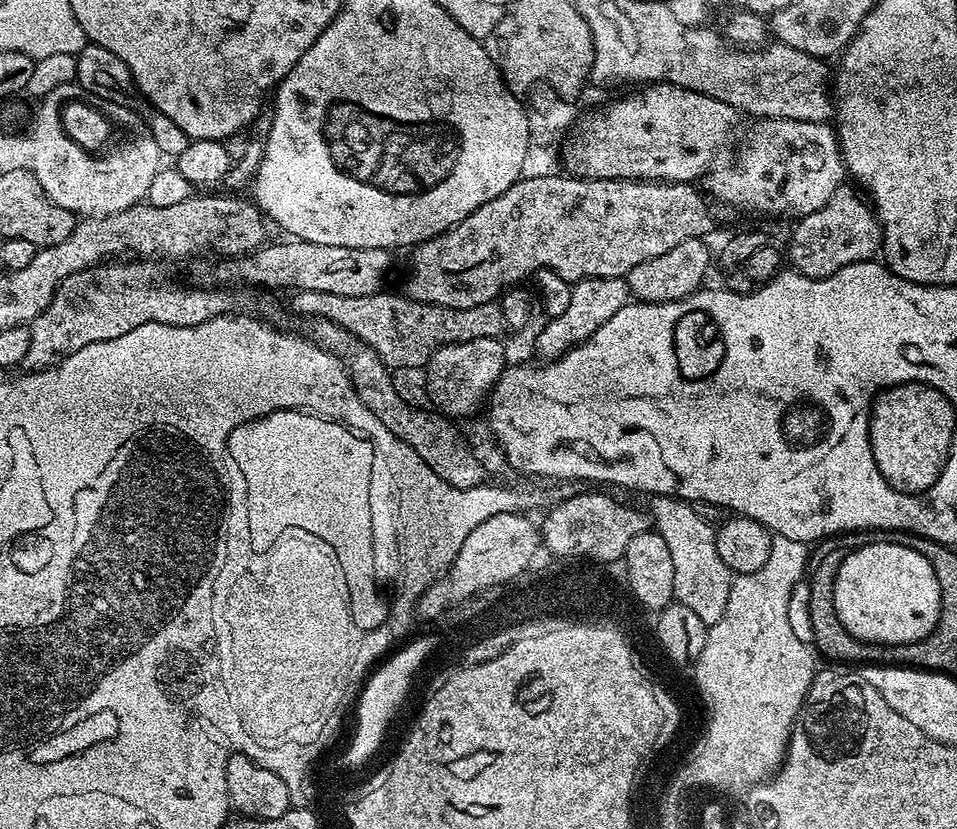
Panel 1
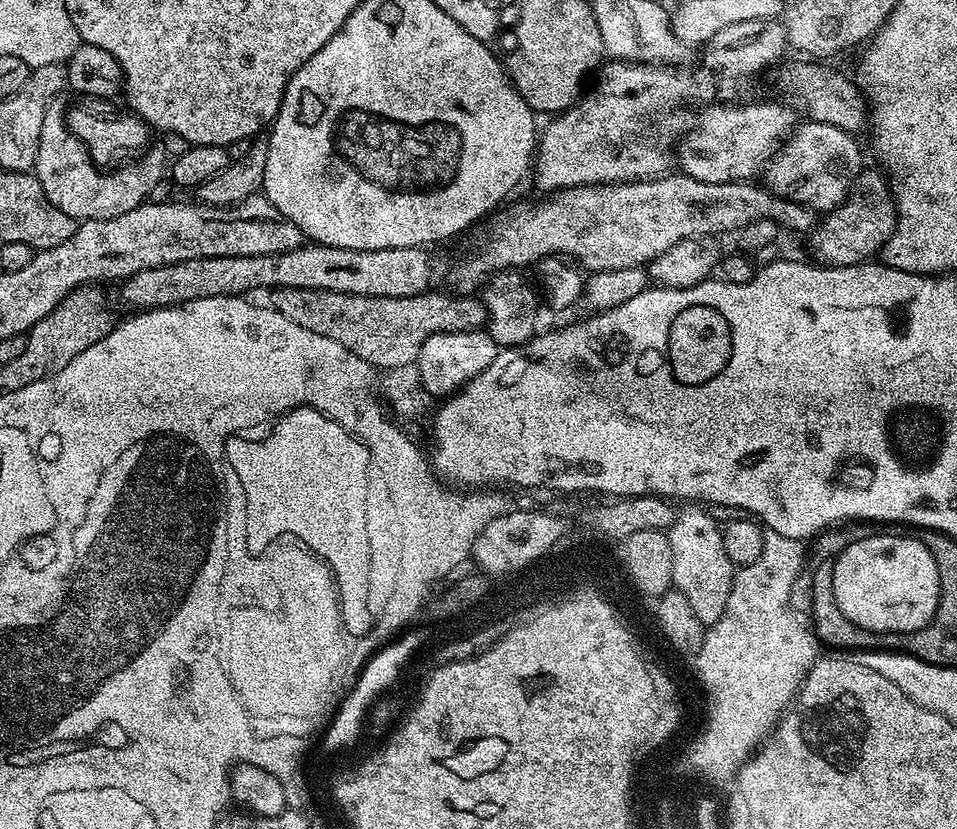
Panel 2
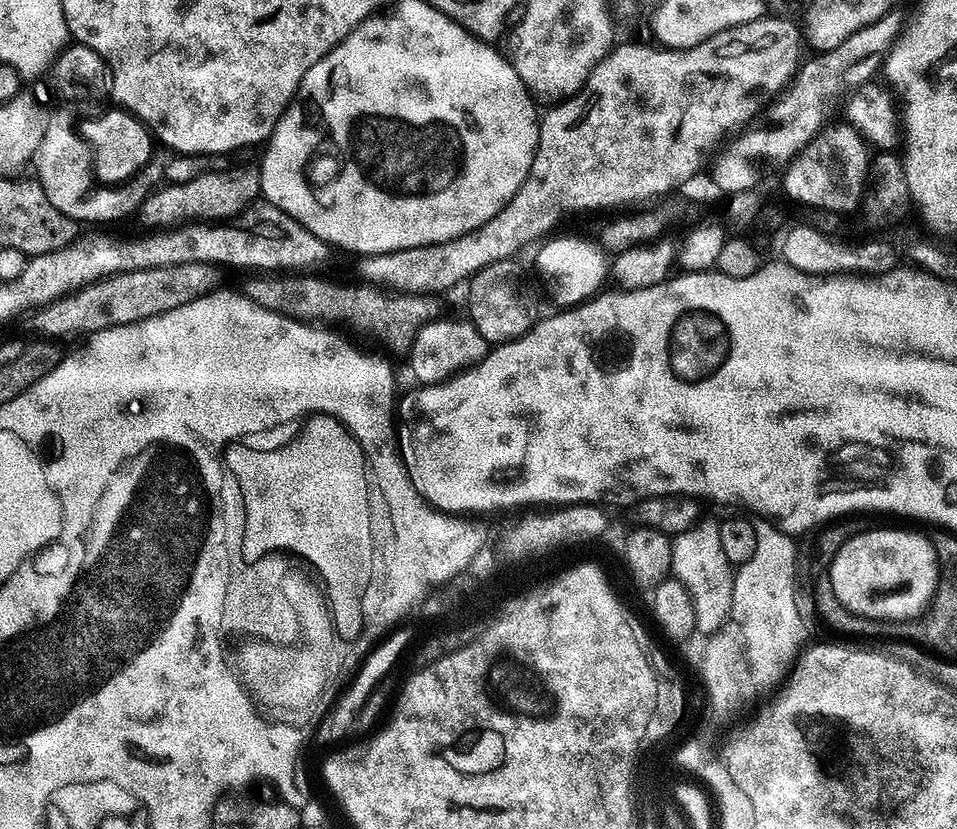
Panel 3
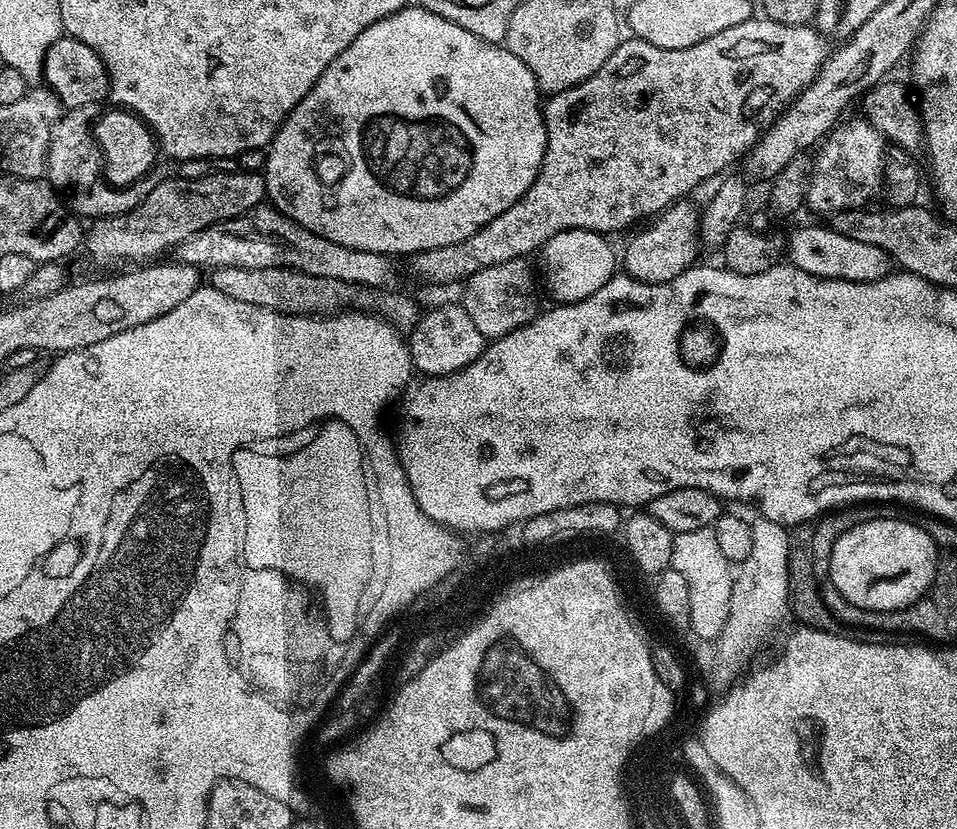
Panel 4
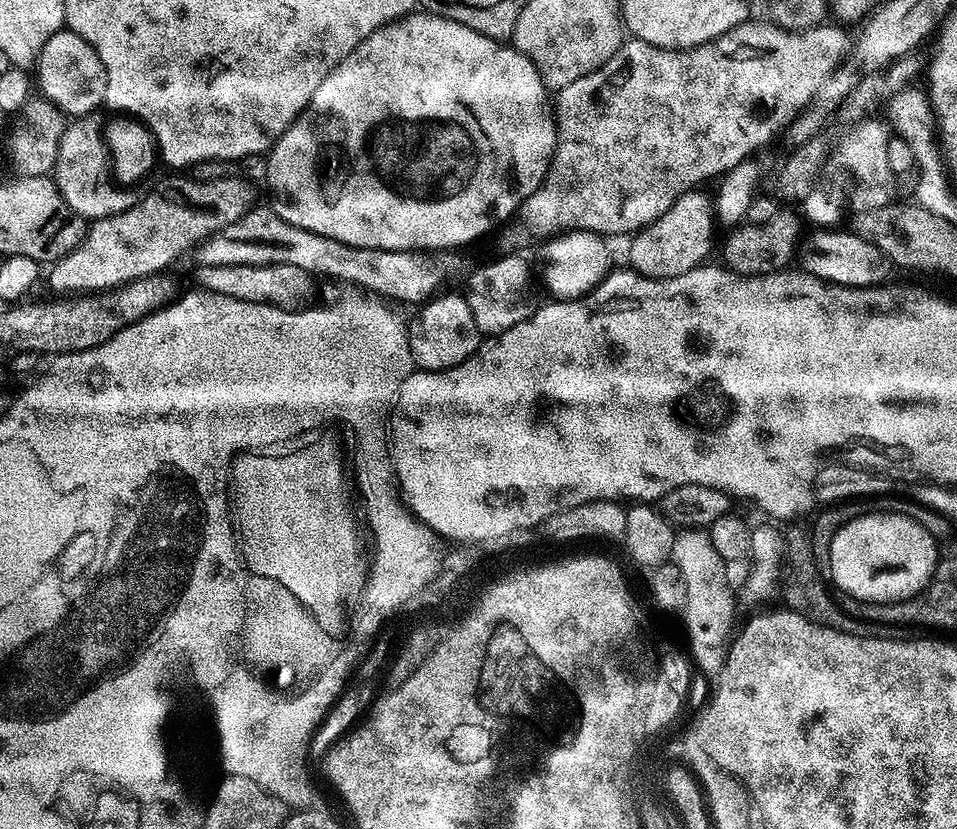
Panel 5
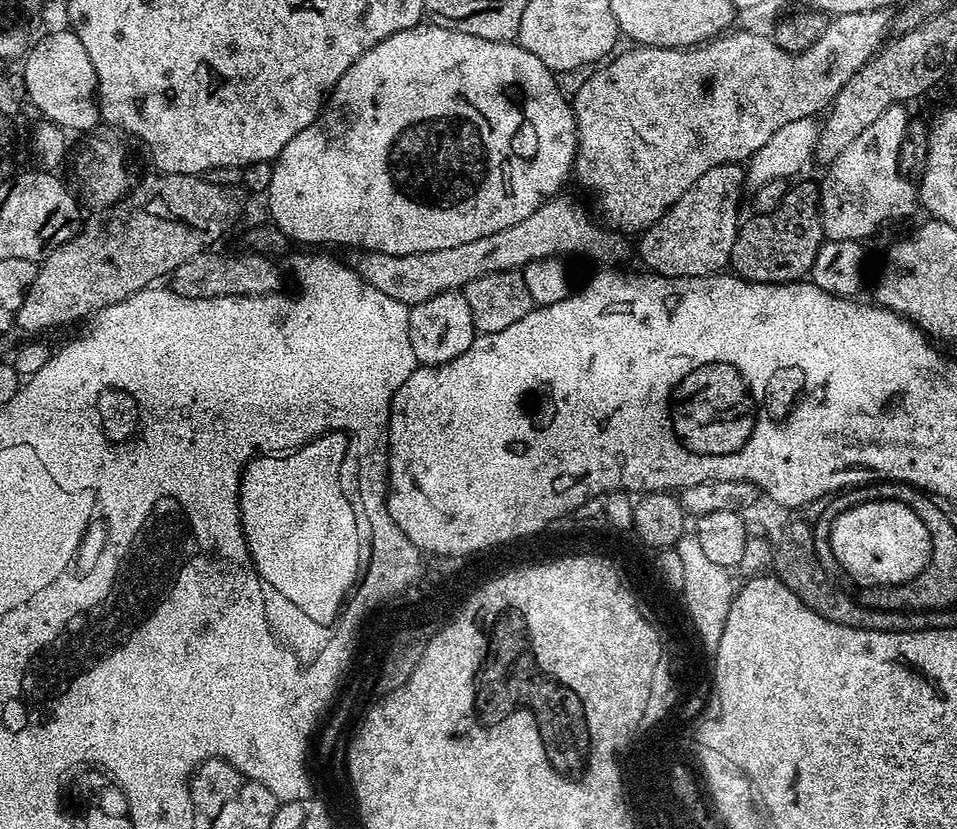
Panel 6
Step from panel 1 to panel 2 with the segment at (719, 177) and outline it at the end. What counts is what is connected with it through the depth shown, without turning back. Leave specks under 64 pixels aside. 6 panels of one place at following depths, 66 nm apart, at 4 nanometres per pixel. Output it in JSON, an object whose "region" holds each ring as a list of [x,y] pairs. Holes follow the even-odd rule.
{"region":[[[811,119],[805,123],[789,135],[768,161],[763,183],[776,196],[812,207],[819,214],[827,214],[848,199],[848,191],[862,170],[860,148],[856,145],[857,137],[846,129]]]}

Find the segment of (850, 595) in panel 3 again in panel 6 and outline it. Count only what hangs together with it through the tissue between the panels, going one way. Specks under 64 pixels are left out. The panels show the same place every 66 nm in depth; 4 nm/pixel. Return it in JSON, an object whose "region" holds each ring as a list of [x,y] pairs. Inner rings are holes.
{"region":[[[869,503],[842,513],[832,524],[832,552],[837,565],[864,586],[889,588],[916,578],[931,554],[926,528],[902,503]]]}

